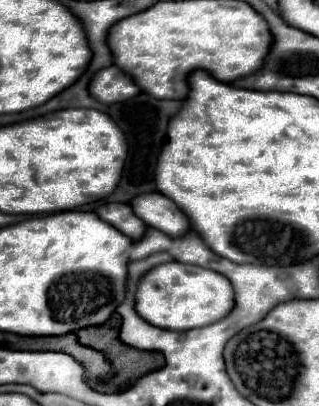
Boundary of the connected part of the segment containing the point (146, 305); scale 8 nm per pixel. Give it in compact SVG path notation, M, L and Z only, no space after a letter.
M178 261L164 263L148 271L136 293L136 311L148 323L172 329L172 331L188 331L196 327L212 325L232 313L234 307L234 291L232 283L210 269L202 269L196 265L184 265Z

